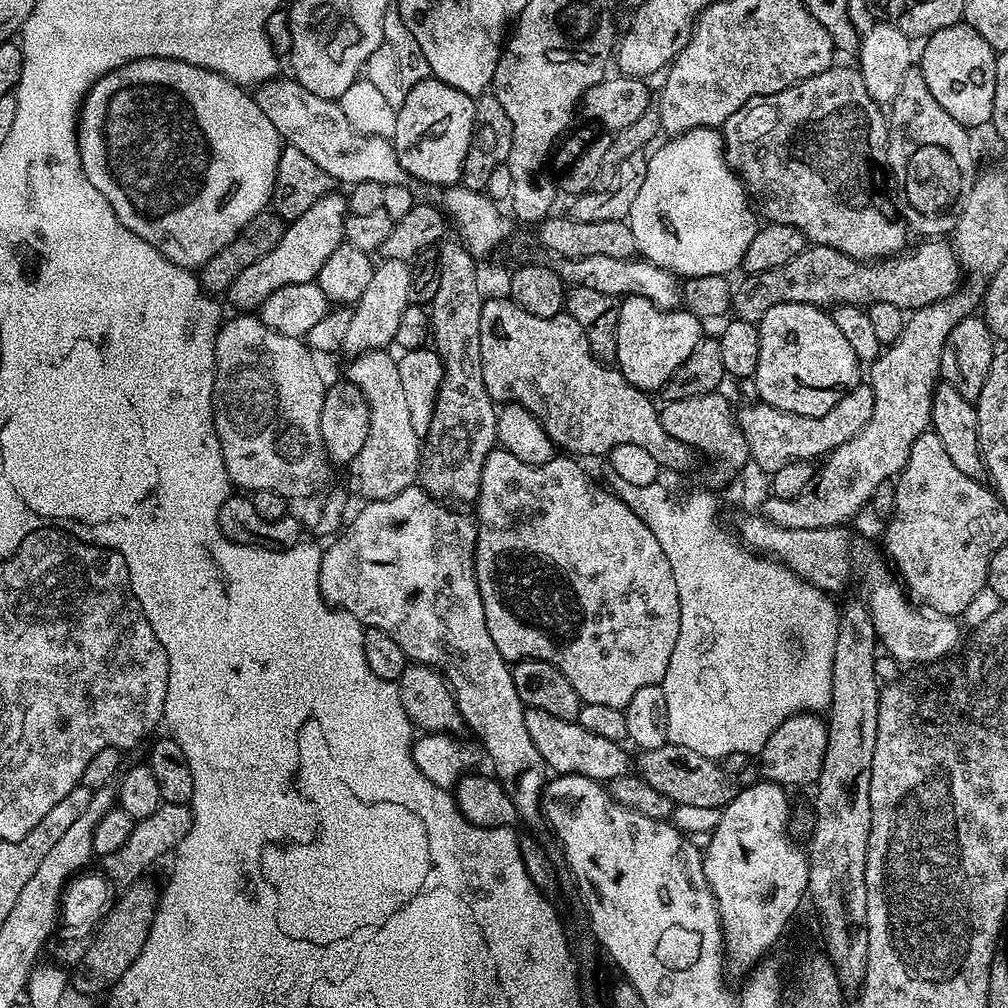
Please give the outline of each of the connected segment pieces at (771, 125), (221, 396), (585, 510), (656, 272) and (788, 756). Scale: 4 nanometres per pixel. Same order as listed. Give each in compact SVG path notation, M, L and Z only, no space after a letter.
M833 66L822 74L811 76L801 84L790 86L778 94L757 96L747 107L739 108L722 126L724 137L724 159L727 160L732 171L744 181L745 189L754 201L759 215L765 221L773 224L785 224L802 230L805 241L812 244L825 244L855 260L878 260L891 258L907 249L910 229L898 215L898 208L892 205L892 196L888 193L890 188L890 173L888 170L888 120L886 112L881 105L874 102L870 90L866 90L866 82L862 82L859 71L855 67L839 68Z
M236 314L233 320L225 319L221 323L220 332L216 335L216 394L214 397L216 433L222 446L222 458L226 462L226 474L232 479L237 489L248 494L258 490L274 490L274 494L282 494L287 496L289 501L296 502L299 496L314 495L327 482L330 459L322 438L322 402L326 391L326 380L320 377L320 368L316 365L315 359L317 360L317 357L303 339L270 330L260 320L259 315Z
M495 447L486 458L486 466L482 466L482 482L474 507L476 522L476 577L478 590L482 594L482 602L486 610L486 630L490 630L490 638L494 638L494 646L498 646L498 654L509 662L517 660L545 660L553 664L566 678L570 678L570 686L578 690L581 701L585 704L600 703L602 706L614 706L625 709L630 698L642 690L642 686L663 685L666 666L670 666L670 654L674 654L674 642L678 642L680 629L680 603L678 602L678 586L674 586L674 570L670 570L670 562L666 562L666 550L658 542L654 530L642 522L642 518L634 510L630 510L627 502L620 499L615 492L595 484L580 469L581 461L568 454L556 454L545 464L527 464L502 447Z
M587 256L573 260L561 259L558 271L565 285L590 286L594 290L602 290L602 294L610 294L617 298L637 296L654 302L660 308L675 309L682 300L682 284L673 273L659 268L643 258L602 258Z
M801 712L798 716L786 718L786 722L766 738L766 746L762 746L758 754L761 777L767 783L779 784L788 790L800 788L803 784L815 785L826 758L827 741L828 725L819 715Z

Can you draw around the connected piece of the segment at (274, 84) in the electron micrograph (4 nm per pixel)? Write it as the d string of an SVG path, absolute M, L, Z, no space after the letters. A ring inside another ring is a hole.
M277 78L259 85L255 89L254 99L257 106L274 122L281 141L285 145L302 150L310 162L322 166L326 174L337 185L351 186L358 182L378 182L386 184L408 184L408 172L398 162L396 146L391 139L382 136L364 136L346 118L343 107L335 100L318 98L310 94L294 78Z

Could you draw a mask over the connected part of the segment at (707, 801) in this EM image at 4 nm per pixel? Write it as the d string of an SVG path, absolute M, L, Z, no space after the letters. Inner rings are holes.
M663 744L658 750L643 750L640 757L635 757L634 768L640 777L654 790L666 794L673 805L686 807L706 807L723 809L725 804L732 801L734 795L734 780L731 775L720 769L721 765L715 760L702 754L694 754L694 750L686 750L686 746Z

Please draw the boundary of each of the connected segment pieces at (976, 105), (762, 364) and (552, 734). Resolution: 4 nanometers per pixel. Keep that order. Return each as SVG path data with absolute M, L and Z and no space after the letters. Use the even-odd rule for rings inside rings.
M966 23L946 26L946 30L938 30L933 36L927 37L923 41L924 49L918 52L918 71L922 78L926 78L926 86L930 86L930 94L934 94L938 106L954 118L963 128L975 130L989 123L994 110L994 70L996 69L996 58L998 53L992 49L990 42L978 34Z
M786 302L766 310L758 327L762 347L754 383L763 403L790 414L821 416L862 382L861 360L825 309Z
M525 708L526 731L530 733L530 742L534 742L538 754L542 754L545 765L553 773L582 774L586 778L594 778L607 782L627 776L630 772L630 756L623 752L620 744L610 742L610 738L598 738L598 734L590 734L583 726L574 720L554 718L554 714L546 714L546 710Z

